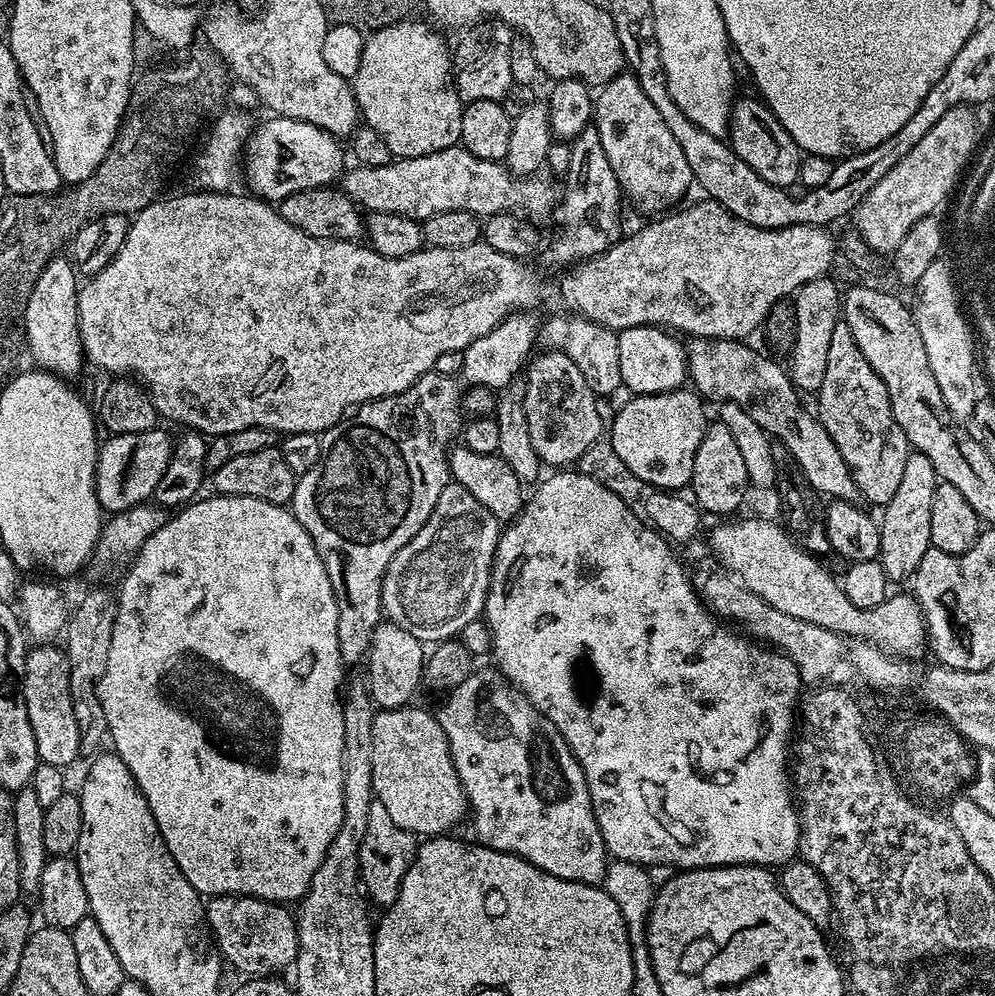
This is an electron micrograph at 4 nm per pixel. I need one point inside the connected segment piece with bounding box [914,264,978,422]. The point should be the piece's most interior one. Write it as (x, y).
(948, 340)

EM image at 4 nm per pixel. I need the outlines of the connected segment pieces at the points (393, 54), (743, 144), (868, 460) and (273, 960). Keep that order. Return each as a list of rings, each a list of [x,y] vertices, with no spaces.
[[[416,19],[400,20],[397,24],[375,29],[365,39],[358,70],[351,81],[363,123],[382,134],[386,146],[390,146],[396,158],[434,154],[438,150],[455,148],[460,144],[462,134],[464,104],[456,92],[454,67],[448,57],[448,48],[440,37],[443,35],[431,23]]]
[[[737,99],[732,105],[732,122],[726,133],[732,149],[758,174],[758,178],[766,178],[774,186],[785,190],[791,189],[792,183],[800,176],[800,156],[802,149],[796,145],[794,138],[790,138],[787,130],[776,120],[768,105],[763,99],[756,100]]]
[[[843,323],[834,326],[826,374],[822,377],[822,386],[815,400],[818,418],[822,426],[826,426],[826,434],[834,438],[834,446],[838,446],[842,458],[846,458],[861,497],[877,506],[888,504],[898,491],[910,445],[902,426],[894,422],[882,378],[874,374],[870,362],[862,358],[862,350],[858,350],[858,342],[854,342],[850,326]]]
[[[215,896],[211,897],[207,904],[205,905],[205,921],[209,927],[209,931],[213,935],[213,941],[217,946],[217,951],[220,953],[221,957],[230,965],[234,966],[238,971],[244,973],[242,975],[250,978],[259,978],[262,976],[277,975],[279,971],[284,969],[286,966],[291,967],[295,963],[295,958],[297,956],[297,928],[296,919],[293,913],[289,913],[285,908],[285,905],[264,901],[258,899],[256,896]]]

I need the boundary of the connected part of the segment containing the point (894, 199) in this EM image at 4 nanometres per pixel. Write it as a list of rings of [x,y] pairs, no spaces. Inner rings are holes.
[[[968,106],[946,110],[942,119],[934,122],[934,127],[922,137],[922,142],[918,142],[918,146],[914,146],[914,150],[910,150],[910,154],[906,154],[886,178],[881,178],[866,198],[862,198],[854,213],[854,225],[870,249],[891,254],[902,238],[910,234],[914,222],[933,215],[937,211],[935,208],[957,191],[969,167],[968,159],[973,159],[978,148],[976,116],[972,112],[975,111]]]

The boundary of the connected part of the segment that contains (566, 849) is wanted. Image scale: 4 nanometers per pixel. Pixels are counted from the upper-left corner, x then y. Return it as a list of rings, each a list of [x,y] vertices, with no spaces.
[[[495,667],[473,670],[457,688],[443,697],[444,705],[438,711],[438,719],[442,730],[448,739],[450,754],[454,762],[454,770],[458,770],[458,778],[464,787],[464,793],[468,799],[470,809],[470,821],[472,828],[476,831],[475,839],[483,844],[485,848],[493,848],[499,852],[509,852],[534,866],[538,870],[546,870],[546,874],[554,874],[554,878],[562,878],[570,882],[582,882],[583,884],[603,885],[604,875],[608,869],[606,853],[604,850],[604,839],[600,833],[598,822],[594,818],[594,806],[590,798],[590,790],[586,786],[586,778],[582,774],[582,766],[574,758],[566,738],[529,700],[524,693],[509,682]]]

